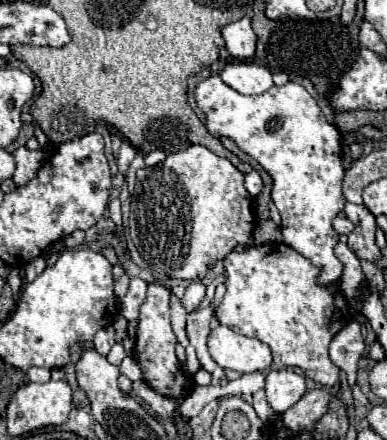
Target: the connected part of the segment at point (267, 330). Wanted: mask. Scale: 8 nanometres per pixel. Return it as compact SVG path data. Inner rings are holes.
M269 243L269 245L253 245L245 253L229 253L225 257L225 273L227 273L227 293L219 307L215 309L215 317L221 325L231 327L233 331L255 337L263 341L271 353L273 363L279 367L299 367L313 381L333 387L339 381L339 367L335 367L329 359L329 343L339 333L343 325L351 321L347 311L347 303L339 293L339 283L333 283L329 289L317 285L319 269L313 267L303 255L285 243Z

